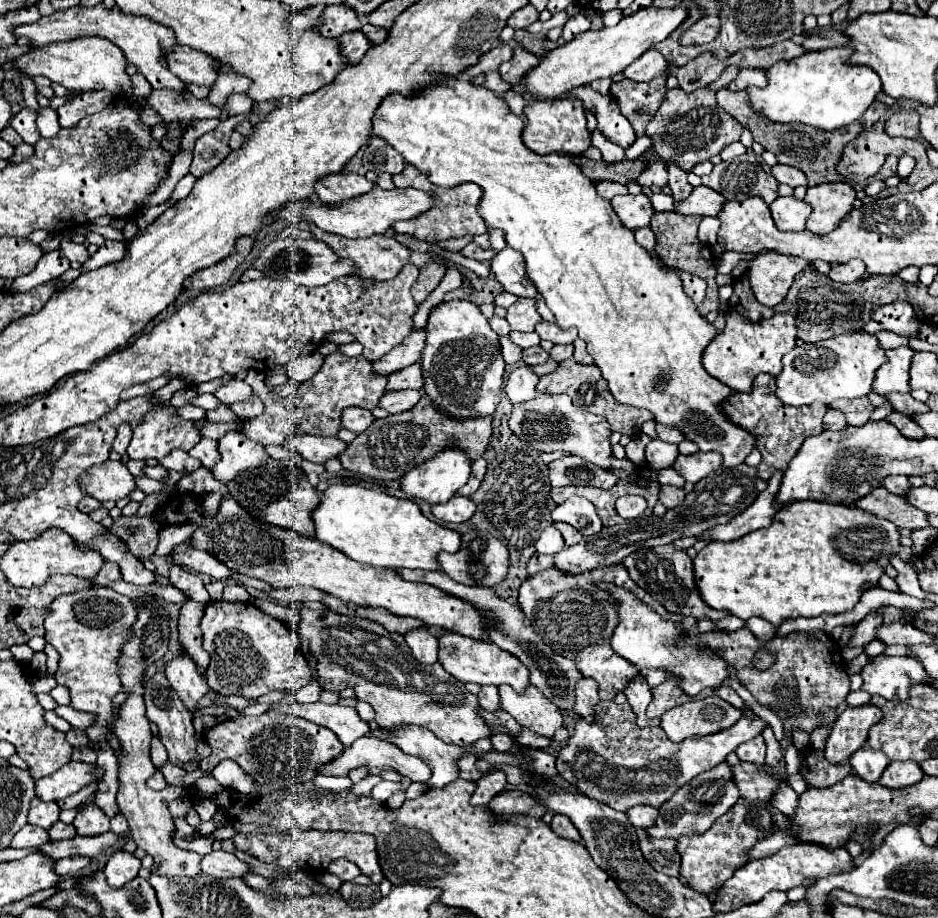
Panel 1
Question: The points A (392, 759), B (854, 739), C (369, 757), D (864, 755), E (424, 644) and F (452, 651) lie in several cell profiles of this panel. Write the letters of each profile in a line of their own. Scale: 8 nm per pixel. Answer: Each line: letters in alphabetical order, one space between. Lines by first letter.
A C
B
D
E
F

